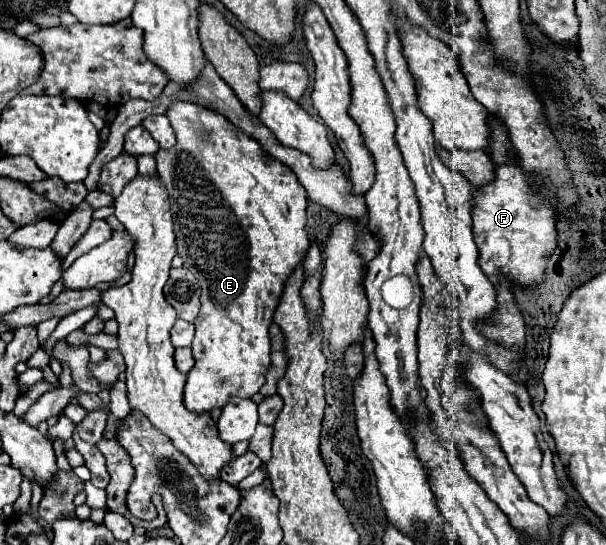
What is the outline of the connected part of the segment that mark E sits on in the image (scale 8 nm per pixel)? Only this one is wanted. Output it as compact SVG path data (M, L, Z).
M175 100L165 116L171 120L177 144L157 152L157 174L169 192L177 254L201 284L201 312L195 318L197 332L191 346L195 366L187 374L185 406L193 412L209 412L211 408L223 408L231 396L251 398L265 384L265 372L271 366L269 326L289 276L309 248L305 232L307 190L289 166L267 156L255 138L241 132L219 112Z

